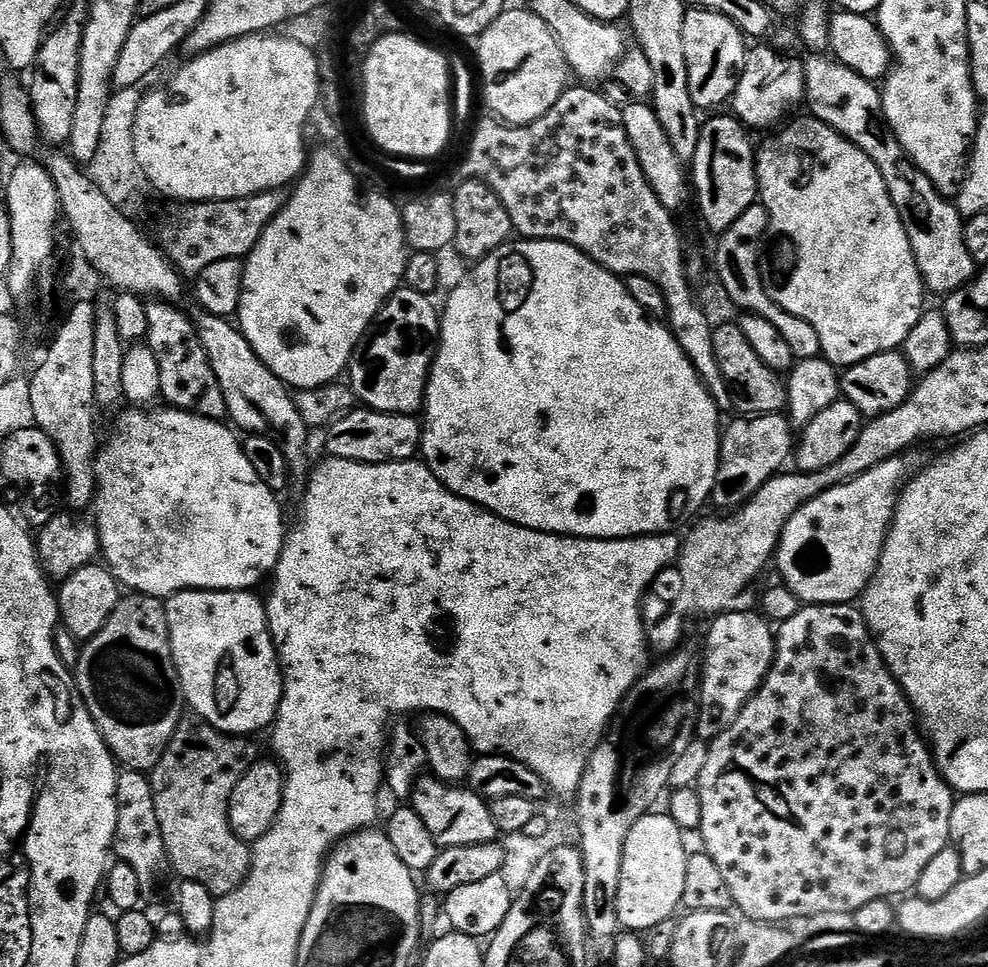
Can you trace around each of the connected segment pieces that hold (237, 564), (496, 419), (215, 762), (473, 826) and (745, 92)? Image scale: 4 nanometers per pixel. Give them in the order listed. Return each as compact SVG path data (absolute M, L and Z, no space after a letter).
M132 406L127 410L129 412L119 413L121 416L116 420L116 429L109 434L105 444L103 441L102 447L96 453L94 527L100 536L103 563L111 568L125 589L142 596L167 598L175 596L178 592L247 592L255 589L257 587L255 584L263 585L275 572L276 563L280 560L286 543L284 512L280 509L281 497L273 492L270 486L266 486L266 482L258 478L254 466L250 466L250 458L246 458L241 437L227 423L202 418L193 412L183 412L181 408Z
M523 238L513 239L503 244L498 250L494 250L485 260L479 261L469 271L464 281L452 290L449 300L446 302L440 318L440 339L436 346L436 356L432 360L432 373L428 375L428 394L426 403L422 409L422 435L420 437L420 452L423 463L429 470L446 486L449 492L455 496L466 498L474 502L480 508L501 516L504 520L514 522L523 528L538 530L539 532L553 532L556 536L581 536L587 540L628 540L631 536L658 536L673 531L675 524L688 520L703 504L707 505L712 498L714 482L718 478L718 462L720 461L720 438L722 435L722 423L720 424L721 409L716 407L714 398L706 390L706 386L698 378L694 366L690 366L690 358L682 354L682 346L672 337L671 328L657 322L647 312L630 298L627 283L615 272L608 272L598 262L591 260L582 250L570 246L566 242L557 240L526 240Z
M192 718L192 721L190 720L181 723L180 729L173 734L167 750L160 756L158 766L153 768L150 773L152 793L154 794L154 814L158 814L158 826L162 826L162 842L168 851L168 864L170 868L177 872L181 881L193 880L198 882L199 885L206 886L206 890L212 896L219 898L230 894L234 890L238 890L238 886L242 886L242 882L248 877L248 871L252 869L252 849L245 841L236 837L236 832L232 829L232 823L228 817L228 803L234 794L234 786L238 786L238 782L242 777L252 769L253 764L257 763L258 756L256 756L255 746L251 744L253 741L249 737L230 736L227 732L219 732L213 724L205 724L196 718Z
M431 774L421 776L414 786L410 806L426 822L426 830L434 834L434 842L441 848L490 844L497 839L498 829L489 801L468 786L445 784Z
M752 47L745 53L744 69L732 99L733 113L751 129L766 128L780 121L805 99L804 65L766 47Z

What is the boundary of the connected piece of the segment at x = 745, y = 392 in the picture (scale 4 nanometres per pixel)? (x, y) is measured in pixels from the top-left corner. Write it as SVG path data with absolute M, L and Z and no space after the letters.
M732 322L732 324L724 324L713 331L712 337L714 338L714 354L718 358L718 366L722 366L722 378L726 378L728 383L728 391L732 394L732 403L738 409L741 408L741 413L751 414L754 416L765 416L771 412L783 413L785 411L787 402L788 402L788 389L786 387L785 381L782 379L781 373L770 370L770 366L766 366L766 362L762 362L762 358L758 358L758 354L754 354L753 348L750 346L750 342L746 342L746 334L742 334L739 323Z

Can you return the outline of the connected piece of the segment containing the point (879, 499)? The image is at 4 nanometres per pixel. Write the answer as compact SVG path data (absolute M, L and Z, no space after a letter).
M903 455L890 458L874 470L866 470L858 478L826 490L818 498L806 502L790 518L780 535L780 547L774 557L774 568L780 571L779 578L784 587L794 593L800 602L809 604L852 604L863 593L876 574L876 565L884 549L884 540L892 526L892 516L896 513L898 493L909 479L908 464Z

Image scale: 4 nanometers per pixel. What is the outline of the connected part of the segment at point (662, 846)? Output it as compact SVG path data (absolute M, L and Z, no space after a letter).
M653 811L651 814L638 818L626 834L626 844L622 850L621 874L618 878L618 894L616 898L616 910L621 929L642 934L650 930L650 926L658 926L658 922L677 915L676 908L682 905L682 890L686 886L686 862L690 855L689 849L684 849L685 833L674 822L671 814Z

